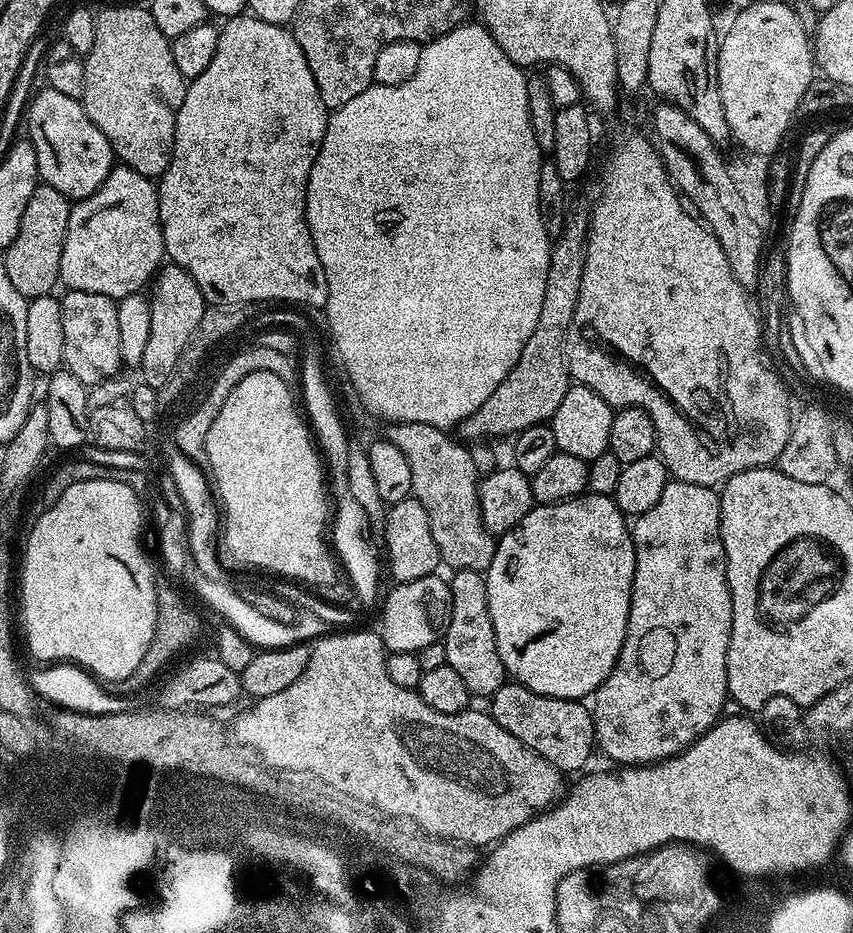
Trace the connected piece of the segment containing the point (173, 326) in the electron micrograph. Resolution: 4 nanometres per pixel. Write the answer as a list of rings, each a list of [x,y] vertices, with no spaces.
[[[171,262],[165,263],[156,273],[151,288],[150,339],[146,341],[146,351],[142,353],[138,372],[143,375],[143,383],[160,384],[171,371],[172,364],[188,348],[190,336],[202,318],[206,301],[202,290],[198,290],[198,282],[194,282],[194,278],[186,274],[186,270]]]

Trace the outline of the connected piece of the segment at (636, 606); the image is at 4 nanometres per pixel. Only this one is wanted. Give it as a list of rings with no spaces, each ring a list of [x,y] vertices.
[[[675,478],[669,479],[667,486],[662,490],[662,498],[650,506],[642,515],[631,521],[630,531],[634,542],[634,586],[630,598],[630,618],[626,638],[622,642],[622,650],[618,654],[618,662],[614,670],[598,686],[590,700],[592,721],[596,731],[596,743],[599,751],[604,751],[615,763],[620,766],[639,766],[641,764],[656,764],[659,760],[669,760],[684,752],[702,734],[706,734],[721,719],[725,711],[724,703],[729,703],[728,683],[726,682],[726,654],[730,646],[730,630],[732,629],[732,599],[728,589],[728,575],[726,574],[726,554],[720,537],[720,497],[715,487],[698,486],[694,482],[682,482]]]

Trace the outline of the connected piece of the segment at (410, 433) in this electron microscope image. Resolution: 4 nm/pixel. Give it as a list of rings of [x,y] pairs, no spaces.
[[[426,422],[389,423],[383,439],[388,440],[402,454],[406,454],[406,463],[410,465],[410,482],[412,496],[426,510],[426,518],[430,518],[430,534],[434,534],[434,542],[438,542],[441,561],[449,564],[452,570],[474,570],[487,573],[490,562],[496,553],[497,537],[486,530],[480,513],[480,485],[476,476],[476,460],[467,452],[465,445],[455,435],[449,434],[438,426],[426,426]]]

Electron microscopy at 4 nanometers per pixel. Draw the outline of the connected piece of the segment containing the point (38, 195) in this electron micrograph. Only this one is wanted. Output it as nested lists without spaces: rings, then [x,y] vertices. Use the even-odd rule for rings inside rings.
[[[43,182],[37,183],[30,202],[26,202],[26,211],[22,213],[22,226],[18,226],[18,234],[14,237],[14,242],[10,242],[10,246],[2,252],[2,262],[6,266],[6,274],[10,277],[10,283],[13,284],[14,290],[18,290],[18,294],[22,294],[25,298],[49,295],[53,291],[52,287],[57,287],[60,279],[62,246],[66,242],[71,209],[72,204],[66,197],[58,194],[54,186]]]

